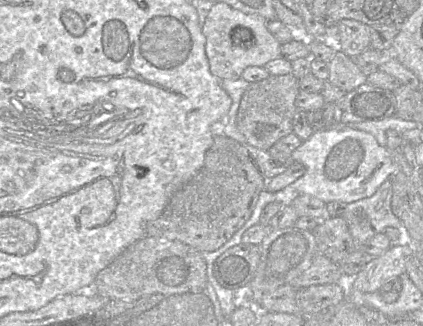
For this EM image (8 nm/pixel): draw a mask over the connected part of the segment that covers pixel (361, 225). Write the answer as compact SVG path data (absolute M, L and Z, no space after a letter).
M387 179L369 198L349 203L343 211L342 218L347 223L349 232L357 245L357 250L387 227L403 227L401 220L391 209L393 195L391 179Z

